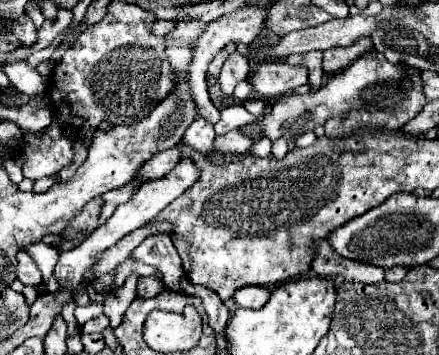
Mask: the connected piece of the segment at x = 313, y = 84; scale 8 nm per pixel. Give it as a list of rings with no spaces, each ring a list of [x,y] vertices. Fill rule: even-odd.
[[[308,52],[300,56],[288,56],[288,64],[306,66],[308,68],[308,84],[310,90],[320,90],[322,86],[322,52]]]

